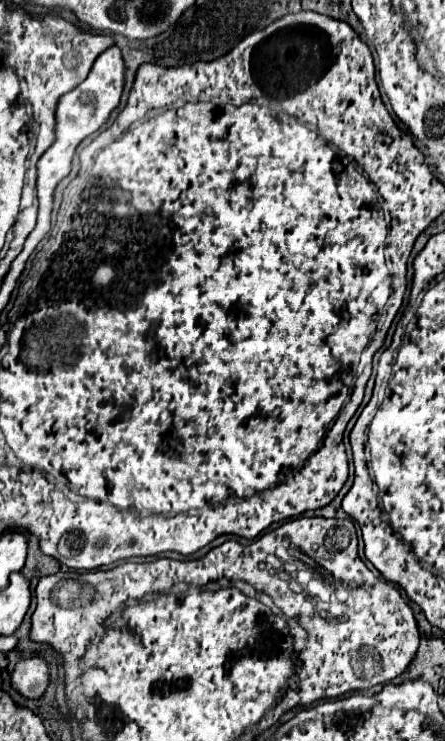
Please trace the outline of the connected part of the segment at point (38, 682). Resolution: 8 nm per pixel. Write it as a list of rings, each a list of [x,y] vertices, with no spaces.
[[[27,658],[15,666],[11,676],[13,688],[27,698],[39,698],[47,688],[47,664],[41,658]]]

